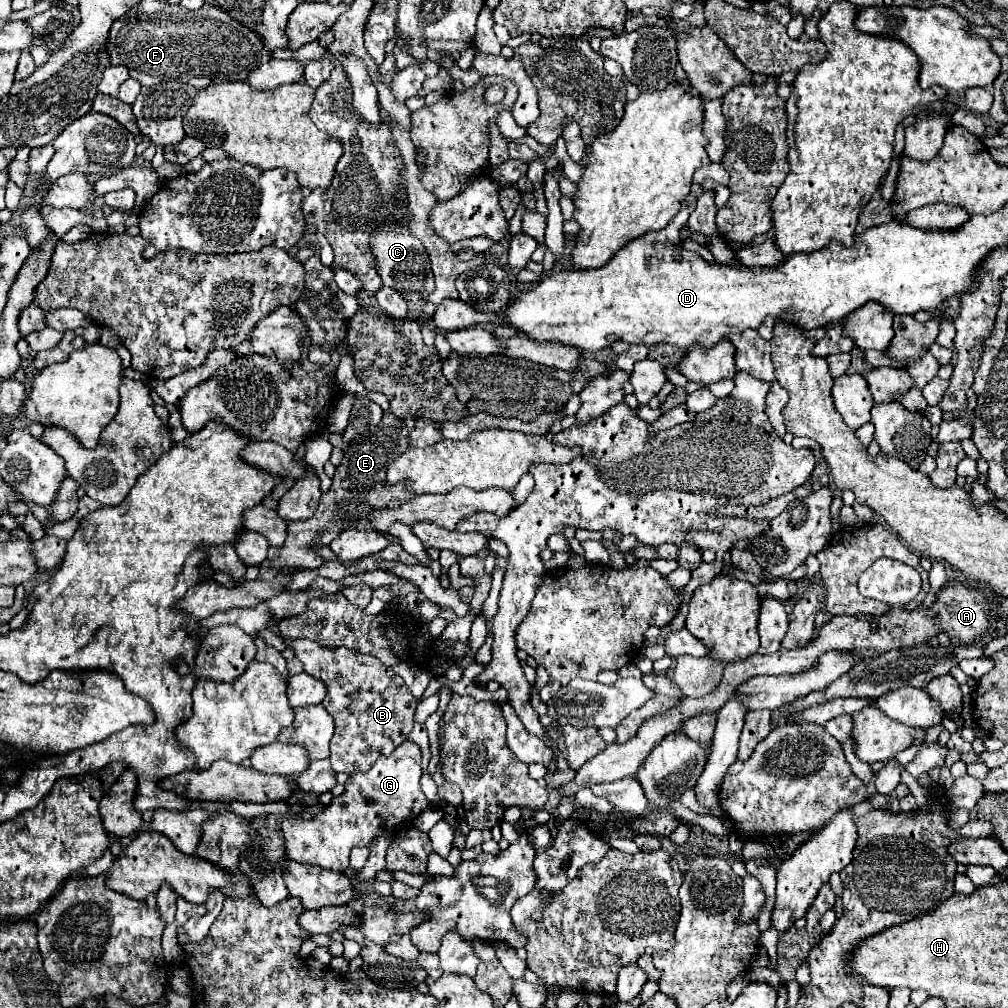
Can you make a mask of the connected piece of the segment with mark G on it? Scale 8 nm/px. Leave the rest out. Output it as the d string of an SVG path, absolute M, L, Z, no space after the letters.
M404 741L388 757L376 759L366 773L352 773L344 785L344 793L334 797L314 819L304 819L302 815L286 817L280 823L286 839L286 857L304 865L346 871L352 847L366 847L384 829L396 831L402 823L410 823L418 813L428 809L428 801L420 791L420 763L420 747L412 741Z

